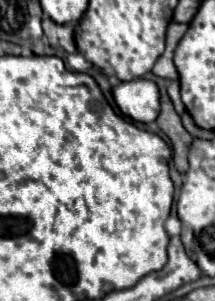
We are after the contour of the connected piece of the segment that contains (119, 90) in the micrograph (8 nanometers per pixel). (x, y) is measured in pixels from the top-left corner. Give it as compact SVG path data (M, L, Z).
M130 80L120 82L112 88L112 96L122 114L136 122L152 122L160 112L160 92L152 80Z

